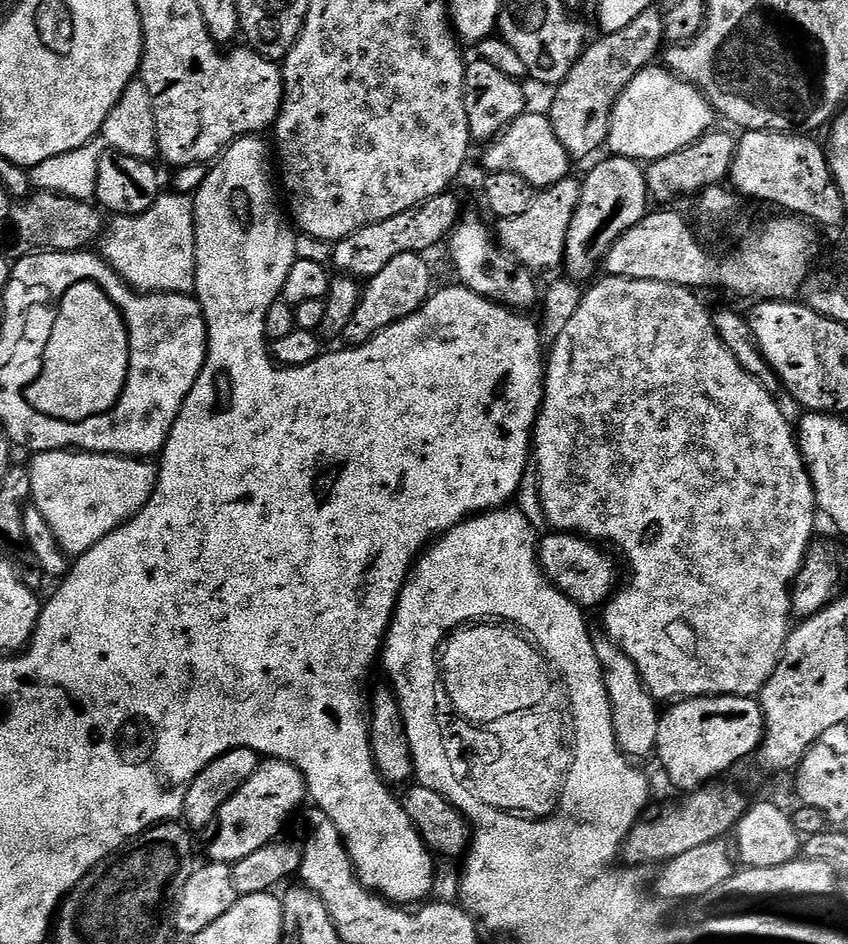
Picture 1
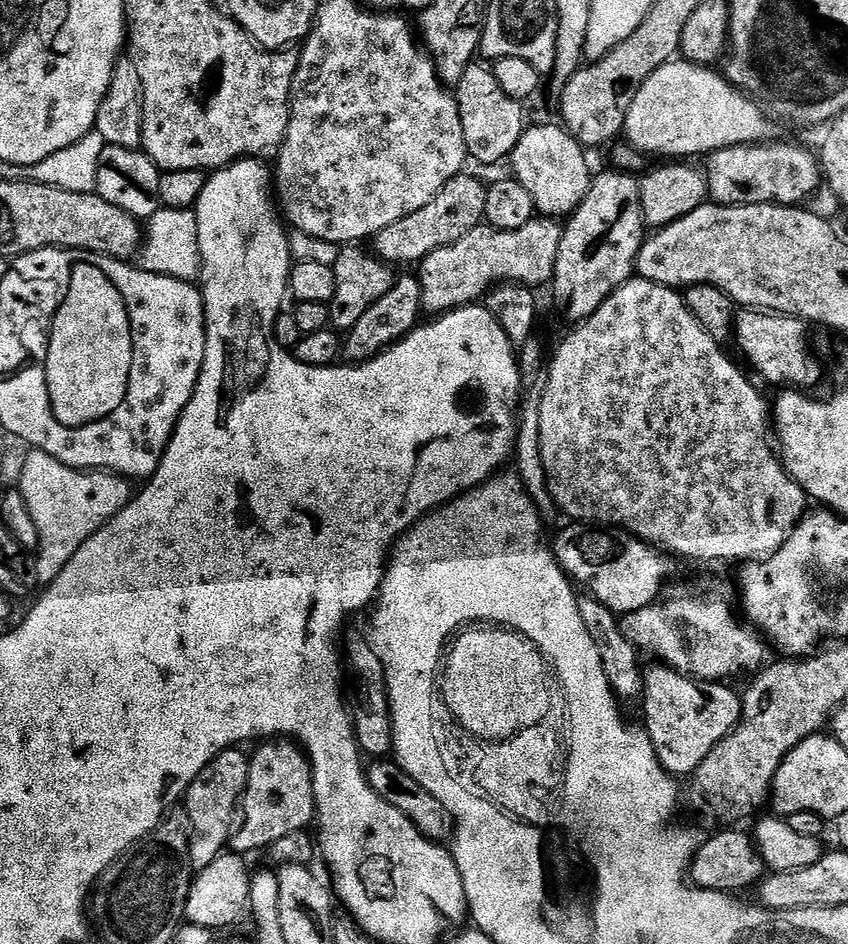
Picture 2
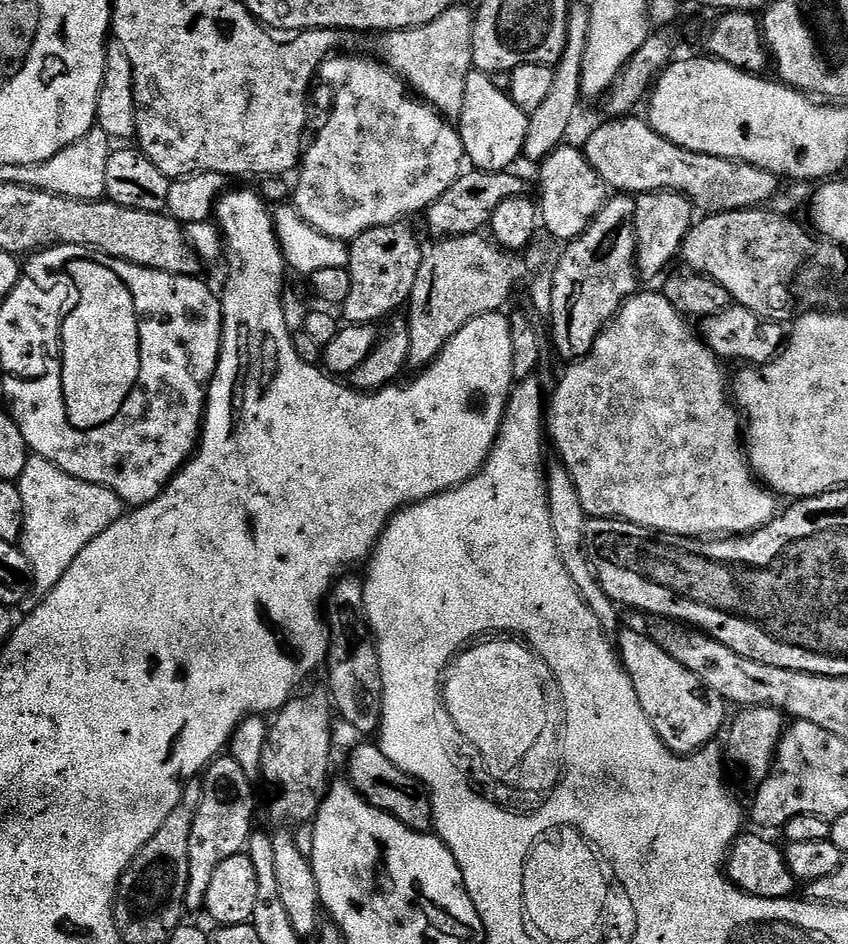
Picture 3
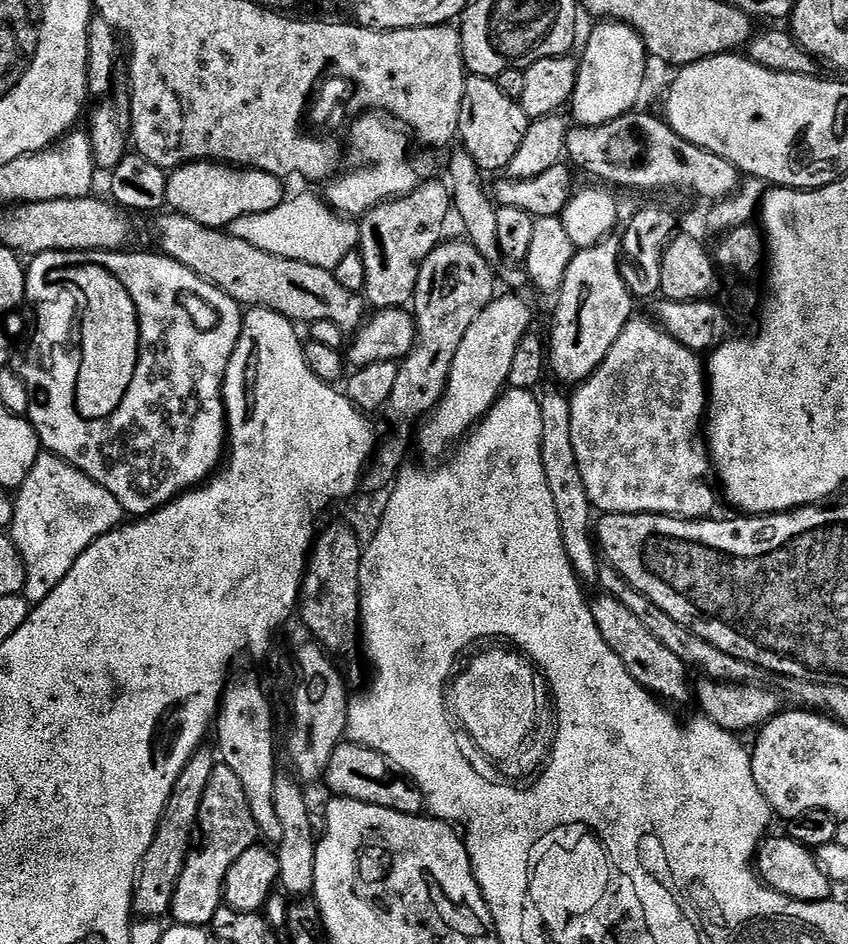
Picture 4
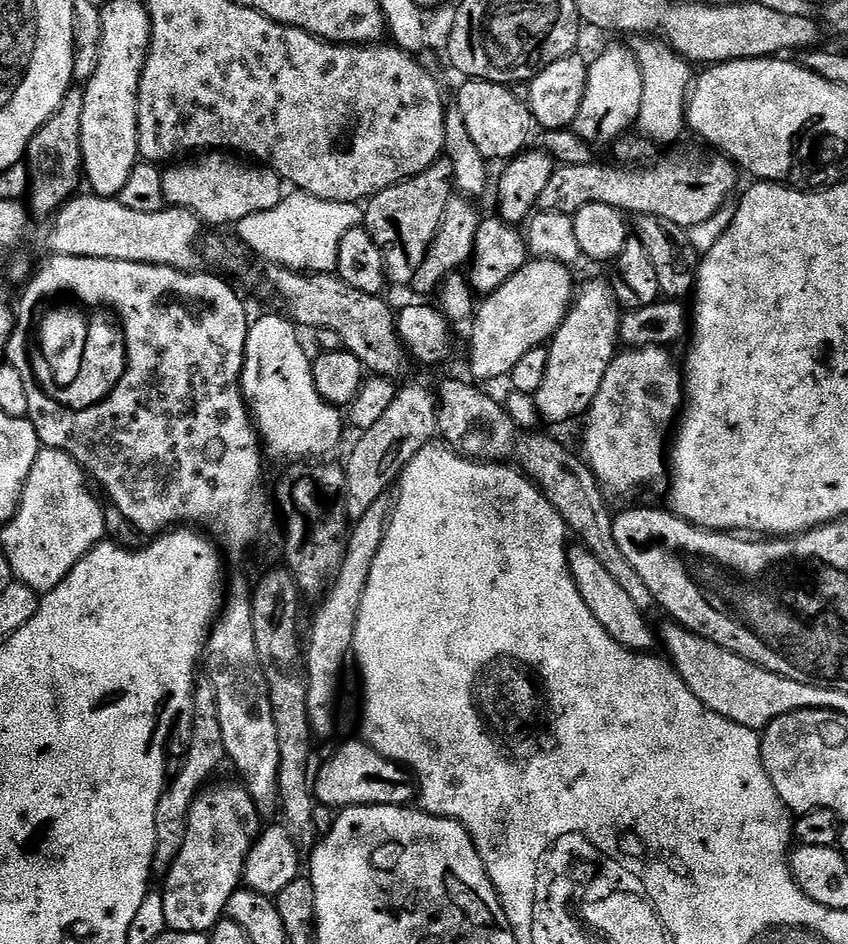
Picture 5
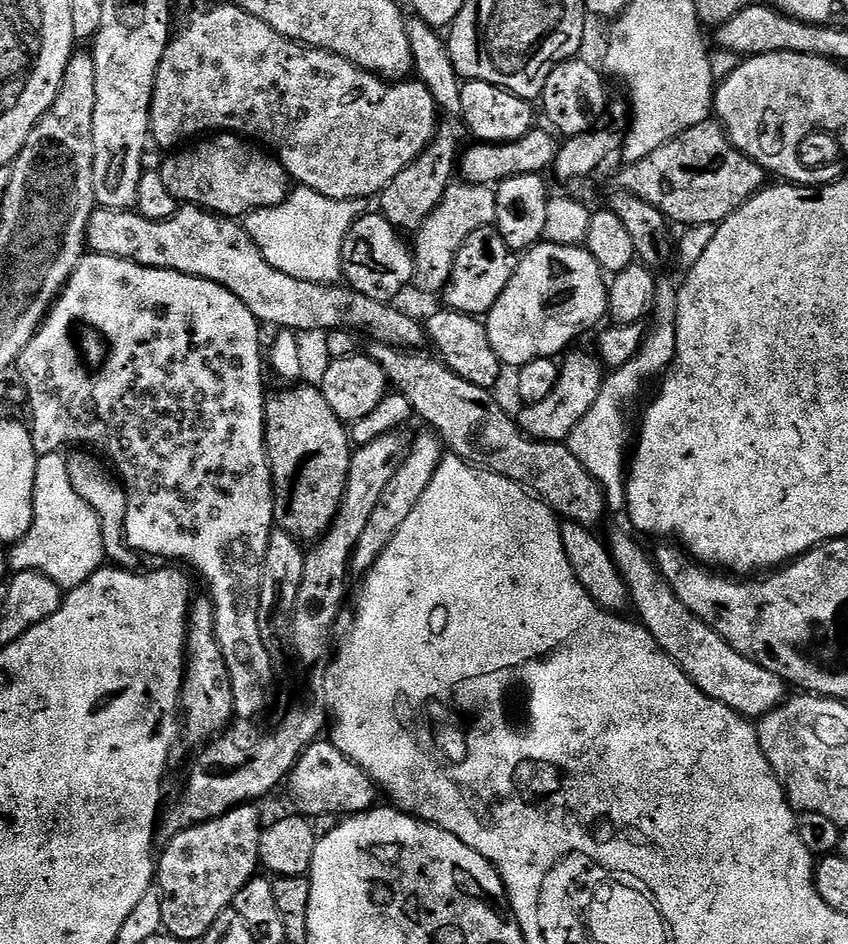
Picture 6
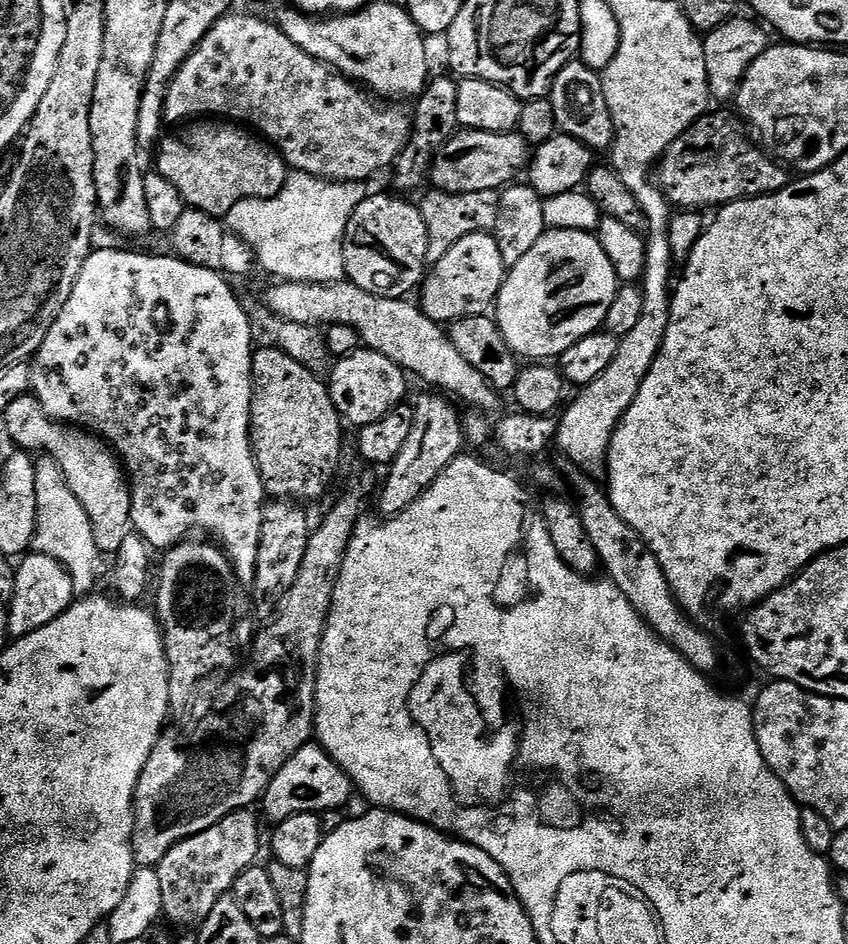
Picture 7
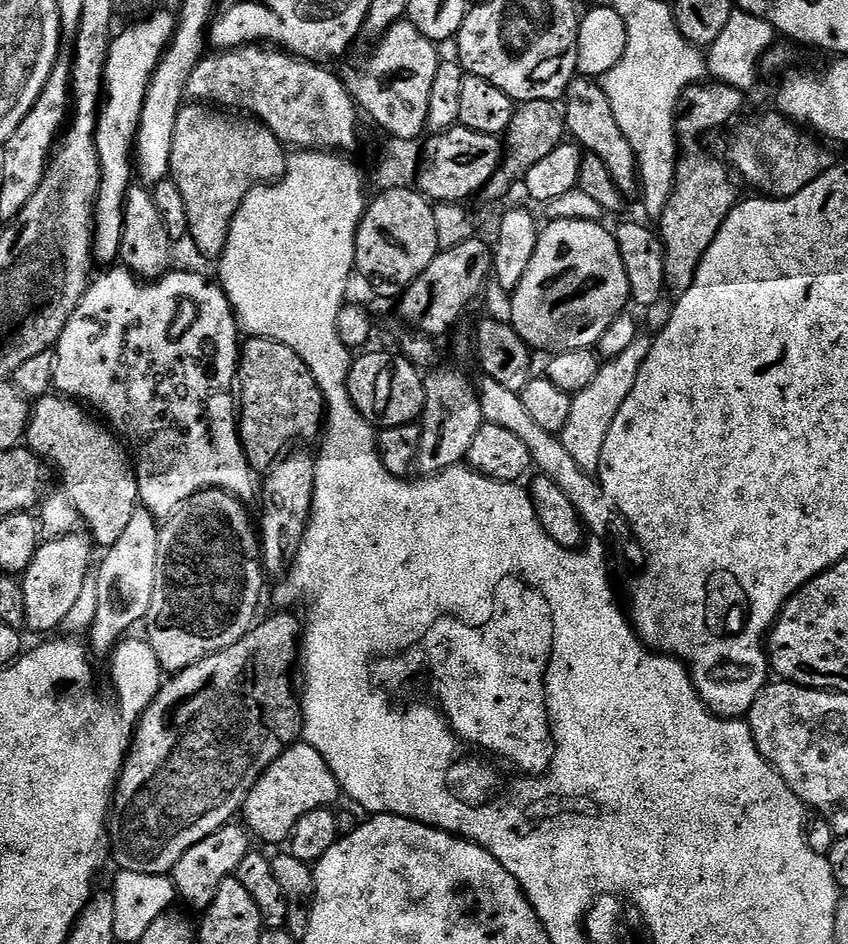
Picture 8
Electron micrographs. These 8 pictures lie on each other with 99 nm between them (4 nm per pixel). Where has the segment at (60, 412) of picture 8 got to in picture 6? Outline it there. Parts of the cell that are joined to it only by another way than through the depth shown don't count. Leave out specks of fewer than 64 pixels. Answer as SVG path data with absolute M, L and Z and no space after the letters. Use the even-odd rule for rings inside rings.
M88 450L73 452L76 453L67 457L70 486L74 486L78 498L82 498L82 502L86 502L86 506L90 506L90 510L94 510L94 514L98 514L105 557L117 568L139 569L140 560L142 560L141 553L133 552L128 547L126 538L126 502L128 499L124 493L123 483L109 471L105 461L99 455Z

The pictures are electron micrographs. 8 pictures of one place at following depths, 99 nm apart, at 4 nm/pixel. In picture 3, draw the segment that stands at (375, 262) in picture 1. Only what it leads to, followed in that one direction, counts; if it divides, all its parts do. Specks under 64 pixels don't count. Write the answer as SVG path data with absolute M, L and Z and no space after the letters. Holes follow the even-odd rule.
M479 170L465 171L438 198L426 209L428 216L428 228L436 235L436 238L447 238L449 236L470 236L479 233L489 227L494 210L503 200L509 200L514 196L525 195L524 180L520 176L515 176L515 171L506 172L482 172Z

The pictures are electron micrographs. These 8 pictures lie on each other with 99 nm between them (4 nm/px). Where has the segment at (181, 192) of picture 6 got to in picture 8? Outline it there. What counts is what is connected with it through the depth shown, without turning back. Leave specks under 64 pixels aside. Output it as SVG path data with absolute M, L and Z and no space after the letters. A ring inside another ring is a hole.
M203 102L185 103L178 114L178 122L174 122L170 178L176 183L178 190L182 190L182 202L186 202L188 236L202 255L213 258L224 255L232 219L234 214L238 214L246 194L250 194L250 190L260 184L271 184L282 179L284 171L288 168L288 157L285 145L281 144L279 138L265 124L257 123L252 118L229 114L219 107L209 106Z

